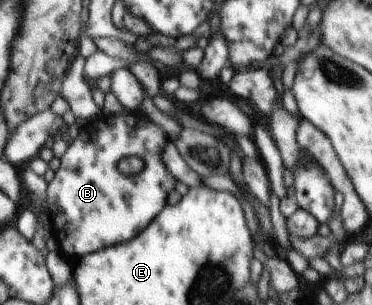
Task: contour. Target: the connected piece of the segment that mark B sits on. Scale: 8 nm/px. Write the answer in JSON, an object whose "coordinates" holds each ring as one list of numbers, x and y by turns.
{"coordinates":[[141,111,121,115,99,115,80,127,77,136,60,158,60,167,48,183,47,199,51,217,54,247,67,253,76,262,78,258,104,250,107,247,133,239,151,219,165,207,169,193,175,189,177,180,161,161,163,145,168,135]]}

